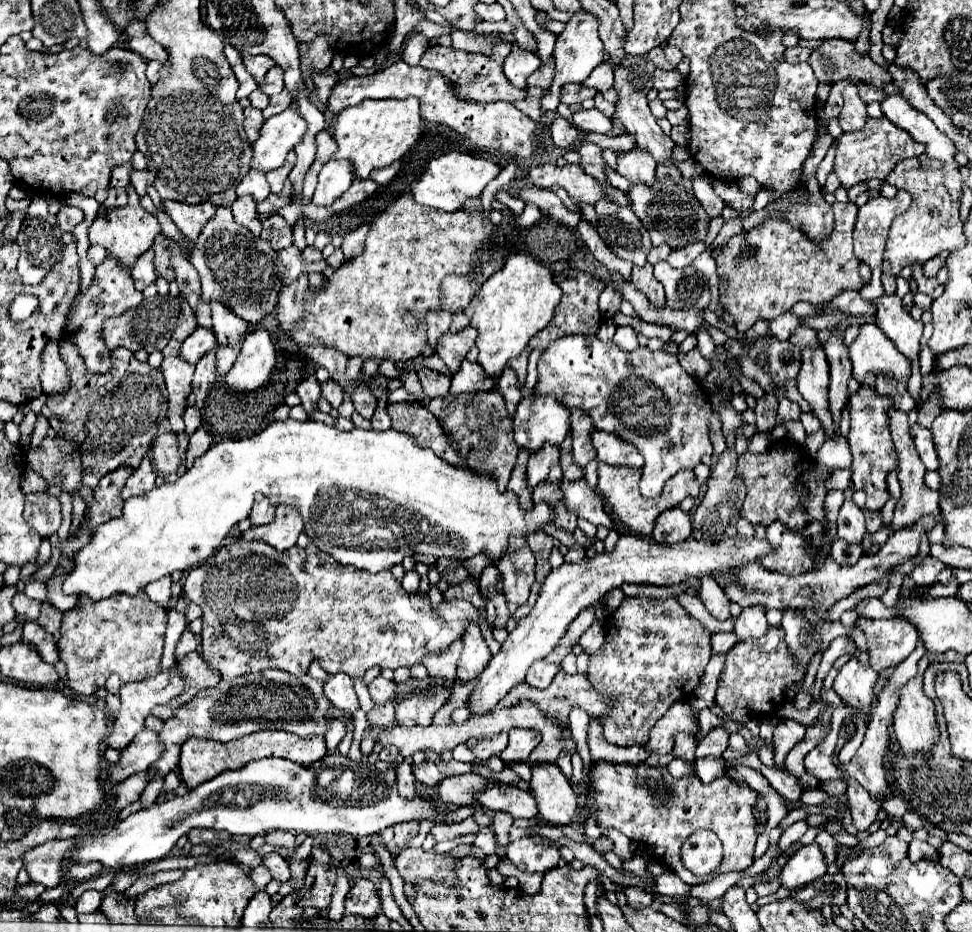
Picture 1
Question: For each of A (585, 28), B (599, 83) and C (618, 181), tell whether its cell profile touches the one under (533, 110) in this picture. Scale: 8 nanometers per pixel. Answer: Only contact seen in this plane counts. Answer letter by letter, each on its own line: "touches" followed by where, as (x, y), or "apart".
A: touches (540, 104)
B: apart
C: apart

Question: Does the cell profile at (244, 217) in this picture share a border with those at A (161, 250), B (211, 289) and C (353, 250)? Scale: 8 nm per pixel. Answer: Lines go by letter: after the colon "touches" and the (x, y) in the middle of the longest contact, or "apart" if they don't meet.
A: apart
B: touches (242, 225)
C: apart

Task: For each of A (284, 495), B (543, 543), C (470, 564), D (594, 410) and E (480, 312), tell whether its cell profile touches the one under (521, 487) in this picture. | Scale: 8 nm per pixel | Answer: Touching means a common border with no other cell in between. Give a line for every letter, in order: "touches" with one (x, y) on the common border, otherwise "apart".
A: touches (518, 501)
B: apart
C: apart
D: apart
E: apart

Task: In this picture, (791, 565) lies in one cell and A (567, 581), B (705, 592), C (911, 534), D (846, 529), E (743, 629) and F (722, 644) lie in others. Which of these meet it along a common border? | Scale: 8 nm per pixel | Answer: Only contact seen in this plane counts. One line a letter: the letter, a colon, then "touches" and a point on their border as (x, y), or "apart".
A: touches (769, 553)
B: apart
C: touches (785, 573)
D: apart
E: apart
F: apart

